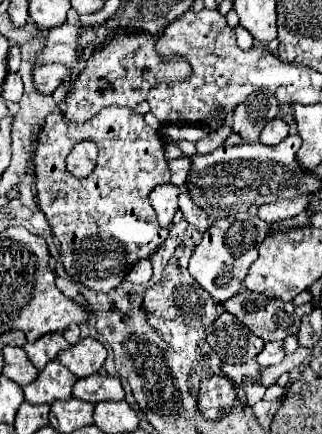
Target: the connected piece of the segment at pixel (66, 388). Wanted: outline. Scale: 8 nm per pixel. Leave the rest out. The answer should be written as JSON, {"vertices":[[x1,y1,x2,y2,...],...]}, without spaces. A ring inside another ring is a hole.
{"vertices":[[51,360,39,372,37,380,23,388,25,400,29,404,53,404,55,400,67,400,71,398,75,380,77,378,59,360]]}

